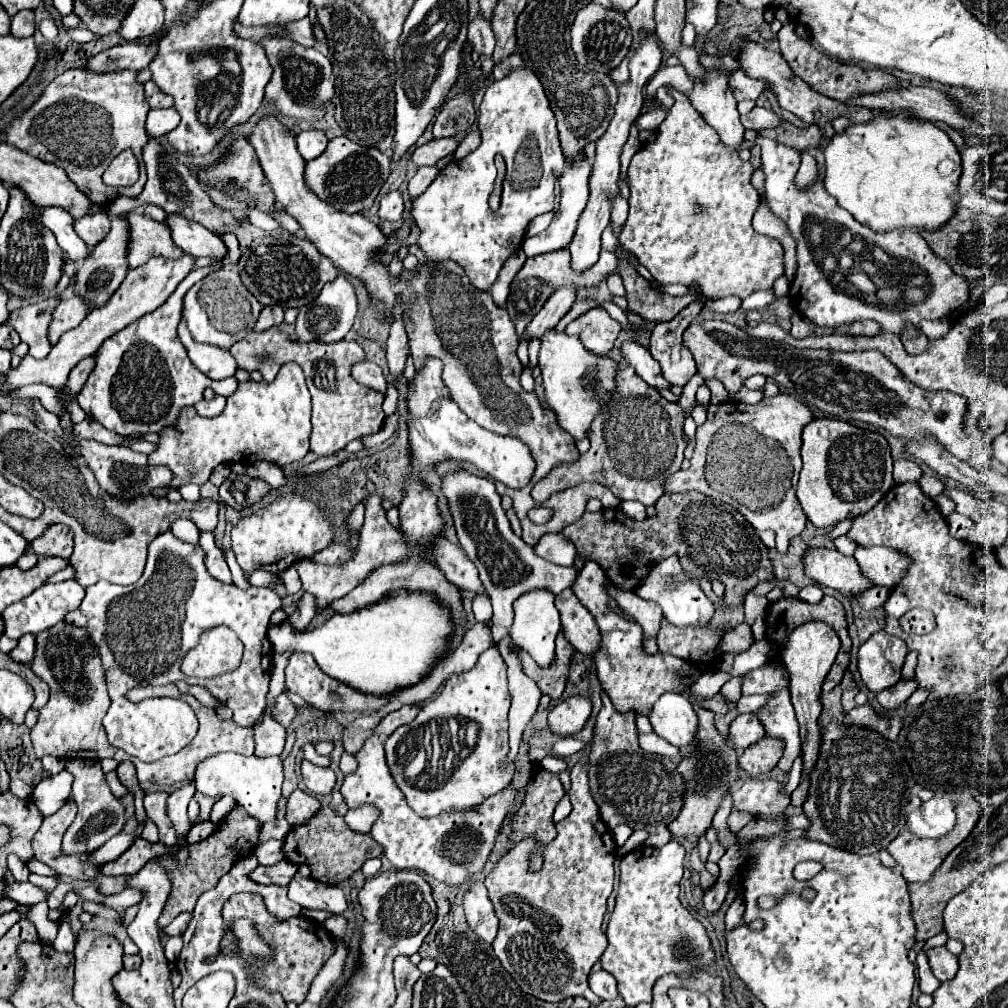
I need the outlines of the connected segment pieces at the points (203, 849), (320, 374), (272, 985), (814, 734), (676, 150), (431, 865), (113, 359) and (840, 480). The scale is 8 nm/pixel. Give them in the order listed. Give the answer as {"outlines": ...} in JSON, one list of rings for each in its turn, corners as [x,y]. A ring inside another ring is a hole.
{"outlines":[[[[234,805],[234,809],[218,823],[216,831],[190,845],[188,847],[188,861],[184,865],[176,865],[176,869],[172,869],[172,891],[170,891],[170,897],[164,905],[164,911],[158,919],[158,927],[166,927],[174,921],[174,917],[178,917],[180,913],[184,911],[192,911],[198,897],[216,887],[220,877],[224,873],[228,873],[228,869],[232,869],[232,865],[240,859],[240,857],[246,857],[248,853],[254,851],[256,843],[258,843],[258,833],[260,833],[260,823],[254,819],[254,817],[248,817],[248,813],[244,813],[244,809],[240,809],[240,805]]],[[[270,327],[266,331],[250,331],[242,341],[230,347],[232,357],[236,359],[240,369],[246,371],[260,371],[264,381],[272,381],[278,369],[294,361],[302,367],[306,375],[306,387],[312,395],[312,435],[310,435],[310,449],[316,455],[334,455],[342,447],[346,447],[352,439],[362,435],[378,433],[384,423],[382,401],[384,395],[356,383],[350,375],[350,367],[358,361],[364,361],[364,351],[356,341],[338,341],[338,343],[300,343],[292,341],[286,333],[278,327]],[[268,353],[272,361],[260,361],[260,355]]],[[[236,893],[232,895],[224,909],[222,915],[226,921],[234,921],[240,917],[250,917],[256,921],[260,933],[272,941],[272,947],[276,949],[276,955],[272,959],[272,963],[264,969],[260,969],[260,973],[256,973],[254,981],[260,987],[266,987],[268,991],[280,993],[284,997],[284,1001],[294,1001],[294,1003],[302,1003],[304,997],[308,995],[310,983],[316,977],[316,973],[320,971],[320,967],[326,963],[326,959],[334,953],[334,941],[330,937],[330,933],[324,929],[322,923],[306,919],[302,915],[292,917],[290,921],[274,921],[274,917],[264,909],[264,901],[260,895],[256,893]]],[[[810,621],[804,625],[798,625],[790,635],[788,641],[780,647],[780,657],[790,673],[790,693],[792,693],[792,705],[796,709],[796,719],[800,723],[800,733],[802,733],[802,751],[804,751],[804,773],[802,773],[802,781],[798,785],[798,789],[792,793],[790,803],[794,807],[800,807],[806,799],[806,791],[808,791],[808,773],[816,763],[818,757],[818,749],[820,749],[820,731],[818,731],[818,715],[822,711],[822,703],[820,703],[820,687],[822,681],[826,677],[826,673],[830,671],[836,653],[840,649],[840,639],[836,635],[836,631],[822,623],[822,621]]],[[[678,91],[670,95],[674,97],[674,107],[668,109],[668,117],[658,127],[656,141],[646,143],[630,161],[630,213],[618,237],[620,245],[636,255],[662,285],[690,285],[698,281],[706,297],[718,299],[726,295],[738,295],[742,299],[754,291],[770,289],[784,275],[784,249],[780,241],[752,229],[752,215],[760,205],[760,195],[750,183],[754,167],[740,161],[732,149],[724,149],[718,133],[692,109],[686,95]]],[[[372,735],[364,747],[356,753],[358,769],[352,775],[346,775],[342,785],[344,801],[350,809],[362,807],[364,803],[372,803],[380,809],[380,817],[374,823],[370,835],[376,843],[382,845],[384,855],[396,869],[412,869],[422,871],[438,881],[448,885],[462,885],[472,875],[482,871],[494,841],[498,837],[500,825],[508,815],[516,793],[506,787],[500,793],[488,797],[478,809],[466,813],[446,813],[440,817],[416,817],[416,813],[408,807],[402,791],[396,787],[386,759],[384,759],[384,745],[378,735]]],[[[212,267],[192,271],[164,305],[130,323],[126,329],[102,343],[96,353],[96,367],[78,395],[80,407],[90,413],[92,419],[120,435],[158,433],[176,421],[182,407],[196,405],[202,399],[206,387],[212,387],[216,395],[222,397],[230,397],[236,391],[238,381],[234,377],[224,381],[212,381],[204,377],[204,373],[192,365],[184,345],[176,337],[176,327],[182,317],[184,293],[188,293],[188,289],[210,271]]],[[[812,419],[802,429],[804,467],[798,481],[798,501],[816,527],[830,527],[868,513],[892,487],[892,455],[880,433],[862,431],[840,419]]]]}

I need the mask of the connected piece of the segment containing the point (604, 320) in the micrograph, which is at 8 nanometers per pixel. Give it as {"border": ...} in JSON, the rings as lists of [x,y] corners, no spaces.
{"border":[[[596,307],[572,321],[566,327],[566,333],[576,335],[589,352],[604,357],[612,351],[620,329],[622,325],[616,319],[612,319],[602,307]]]}

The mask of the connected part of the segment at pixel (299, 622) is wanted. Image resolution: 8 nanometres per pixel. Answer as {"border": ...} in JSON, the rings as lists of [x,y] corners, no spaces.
{"border":[[[304,593],[302,597],[300,597],[300,605],[298,605],[298,611],[292,615],[292,619],[290,619],[290,625],[292,625],[292,629],[298,629],[300,633],[302,631],[306,631],[306,627],[308,627],[308,623],[312,621],[312,617],[316,615],[316,611],[314,611],[316,607],[314,607],[314,597],[310,595],[310,593]]]}

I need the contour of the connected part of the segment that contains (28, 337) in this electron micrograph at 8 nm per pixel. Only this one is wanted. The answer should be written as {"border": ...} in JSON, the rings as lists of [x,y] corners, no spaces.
{"border":[[[48,297],[10,313],[10,325],[20,333],[20,339],[28,343],[28,355],[32,355],[34,359],[44,359],[52,349],[48,341],[48,327],[58,303],[60,297]]]}

